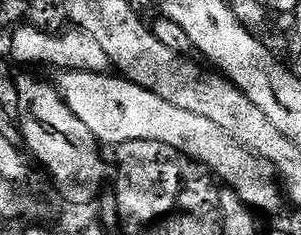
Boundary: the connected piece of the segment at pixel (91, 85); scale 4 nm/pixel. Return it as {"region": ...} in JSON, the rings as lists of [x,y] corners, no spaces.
{"region":[[[63,70],[58,75],[60,76],[58,83],[56,82],[56,90],[66,100],[70,112],[80,117],[84,125],[88,125],[88,129],[99,144],[121,145],[129,143],[132,139],[154,139],[168,147],[175,147],[177,151],[190,156],[191,159],[198,160],[215,176],[231,178],[229,186],[236,189],[238,198],[245,201],[247,207],[259,209],[258,207],[266,207],[273,201],[272,184],[257,183],[254,179],[242,183],[241,177],[234,175],[234,155],[230,150],[235,150],[236,144],[227,131],[220,129],[220,125],[212,125],[208,117],[196,117],[196,113],[188,113],[188,109],[176,109],[176,105],[168,105],[164,97],[156,97],[156,93],[136,85],[128,78],[119,77],[117,74],[114,74],[115,76],[102,74]]]}

